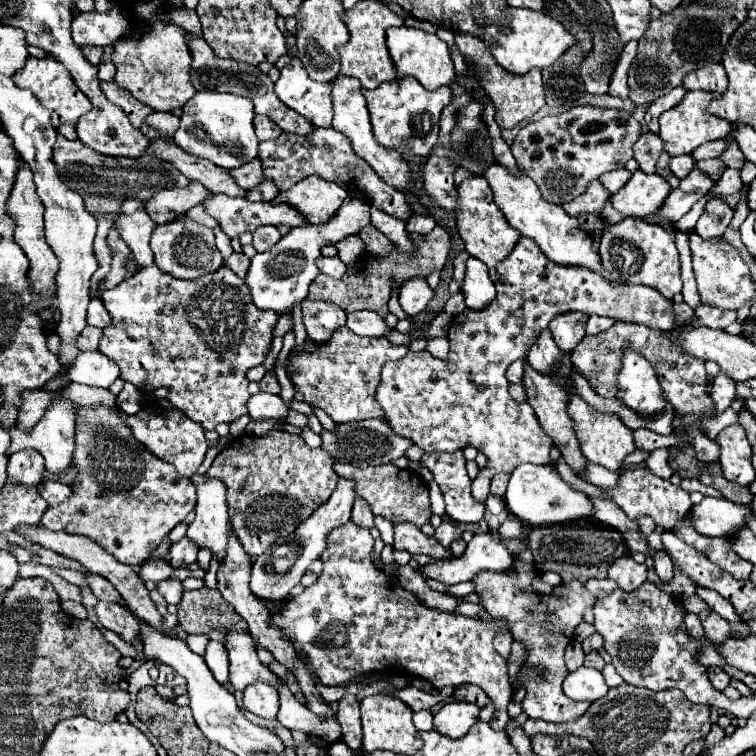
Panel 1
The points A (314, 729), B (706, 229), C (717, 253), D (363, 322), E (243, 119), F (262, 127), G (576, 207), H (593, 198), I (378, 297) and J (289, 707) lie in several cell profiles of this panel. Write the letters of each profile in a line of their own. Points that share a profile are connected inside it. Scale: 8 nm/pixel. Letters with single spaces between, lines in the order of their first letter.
A J
B
C
D
E
F
G H
I

